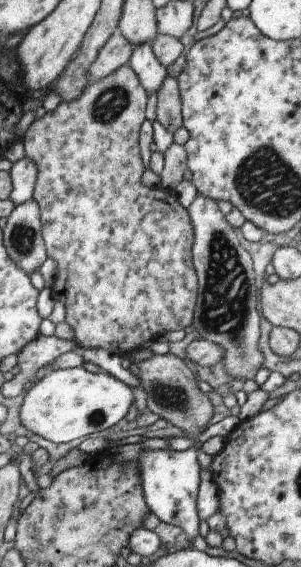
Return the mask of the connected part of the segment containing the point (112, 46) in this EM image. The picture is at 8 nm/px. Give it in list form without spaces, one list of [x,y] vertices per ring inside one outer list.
[[[116,27],[114,34],[101,46],[89,70],[89,82],[102,80],[120,66],[128,65],[133,51],[131,42]]]

